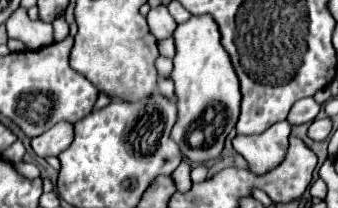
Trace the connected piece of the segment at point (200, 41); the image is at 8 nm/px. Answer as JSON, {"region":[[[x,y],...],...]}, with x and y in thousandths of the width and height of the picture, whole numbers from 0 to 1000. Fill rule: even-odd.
{"region":[[[562,82],[550,111],[533,111],[515,149],[521,197],[521,274],[509,332],[509,389],[527,466],[527,572],[509,611],[509,668],[527,688],[538,745],[568,784],[609,784],[621,764],[645,764],[663,716],[669,649],[698,611],[710,543],[710,409],[680,303],[675,255],[651,216],[651,149],[627,82]],[[609,534],[627,534],[627,611],[633,630],[609,668],[609,697],[592,716],[568,716],[550,678],[550,630],[562,591],[586,582]]]}

